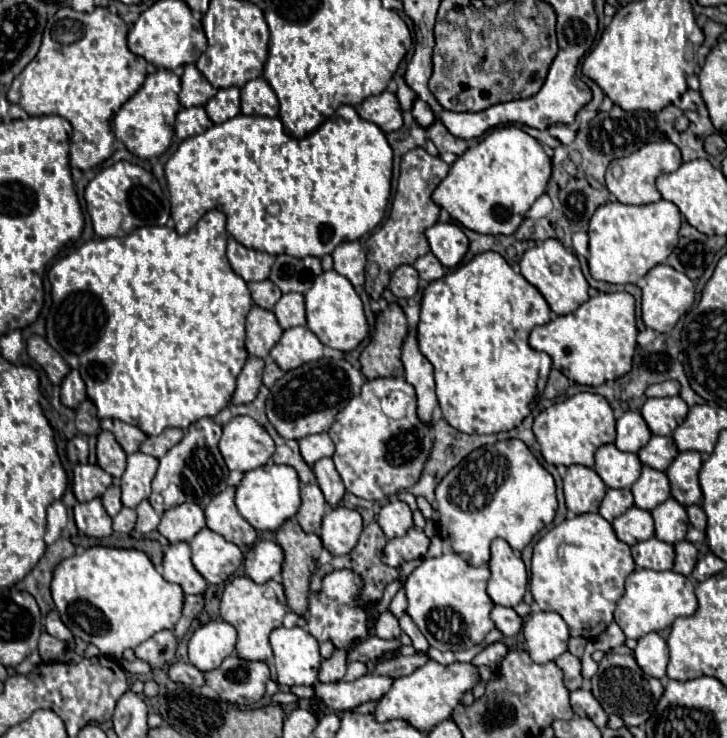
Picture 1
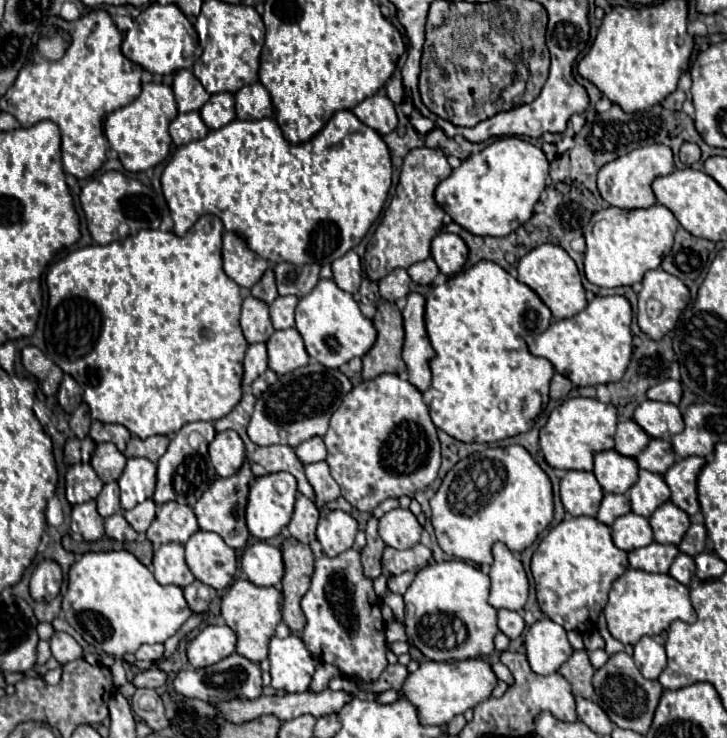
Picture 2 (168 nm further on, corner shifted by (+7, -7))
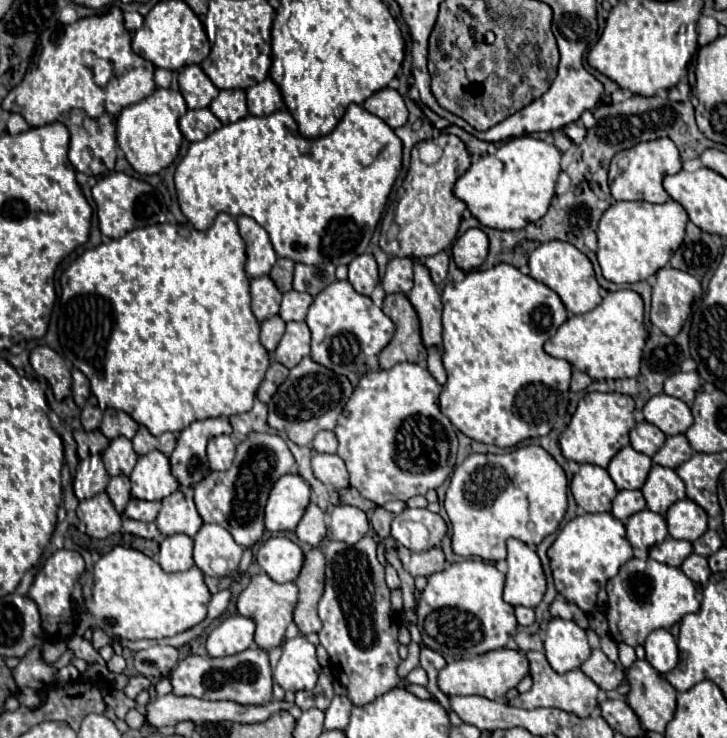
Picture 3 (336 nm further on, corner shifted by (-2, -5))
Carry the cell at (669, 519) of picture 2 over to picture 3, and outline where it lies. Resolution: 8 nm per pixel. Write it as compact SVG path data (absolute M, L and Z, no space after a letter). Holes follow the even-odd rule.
M690 499L676 501L666 513L666 521L668 521L668 533L674 539L684 541L696 541L696 537L700 537L708 529L706 511Z

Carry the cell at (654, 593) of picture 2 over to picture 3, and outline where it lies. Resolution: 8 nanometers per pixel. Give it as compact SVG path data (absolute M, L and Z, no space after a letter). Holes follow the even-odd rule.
M632 559L620 567L618 575L606 585L608 591L608 625L610 635L616 641L624 641L630 647L644 645L648 633L654 629L670 629L680 623L688 613L700 611L700 601L694 583L678 567L660 565L658 561Z

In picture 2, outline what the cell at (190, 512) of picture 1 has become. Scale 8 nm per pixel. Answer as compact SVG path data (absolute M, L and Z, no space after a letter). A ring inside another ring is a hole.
M163 503L157 507L157 515L147 529L147 539L155 547L163 543L185 543L195 531L199 531L199 525L191 507Z

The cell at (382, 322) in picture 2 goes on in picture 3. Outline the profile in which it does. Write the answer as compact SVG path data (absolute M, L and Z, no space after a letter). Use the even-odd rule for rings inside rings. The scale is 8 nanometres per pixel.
M402 293L386 295L382 311L394 321L396 333L392 341L378 353L380 369L390 369L396 363L418 363L422 351L422 363L426 361L426 349L420 345L420 323L414 307L410 305L408 297Z

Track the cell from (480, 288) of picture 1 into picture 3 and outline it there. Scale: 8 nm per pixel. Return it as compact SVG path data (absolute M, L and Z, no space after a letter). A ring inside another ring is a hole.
M498 263L496 267L486 271L470 271L458 283L448 283L442 293L442 305L442 363L448 381L440 393L440 411L466 437L498 447L512 447L522 439L540 435L538 429L542 429L542 435L548 435L554 427L556 417L566 413L568 385L572 373L572 365L568 365L568 361L550 357L542 349L548 335L554 333L568 319L560 297L544 283L520 273L516 267L508 263ZM524 391L530 391L534 395L538 411L534 409L528 413L518 409L518 405L532 405L530 401L522 403L520 395Z

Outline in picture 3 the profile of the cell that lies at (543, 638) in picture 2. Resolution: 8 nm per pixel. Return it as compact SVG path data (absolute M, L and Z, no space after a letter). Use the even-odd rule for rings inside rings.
M552 619L544 637L544 651L550 667L556 673L578 669L580 663L590 657L586 631L580 629L574 621Z

